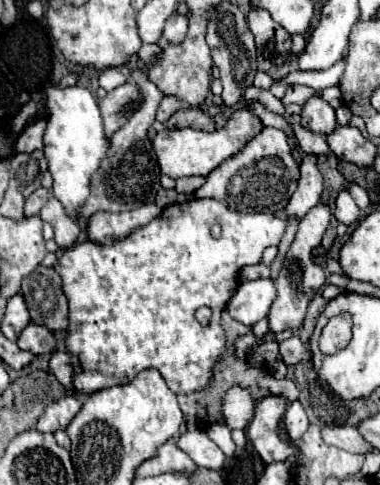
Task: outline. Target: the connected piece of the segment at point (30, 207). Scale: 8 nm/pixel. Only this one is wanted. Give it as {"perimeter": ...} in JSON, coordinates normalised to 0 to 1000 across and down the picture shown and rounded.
{"perimeter":[[[103,386],[103,390],[92,390],[76,406],[71,406],[71,414],[66,414],[66,443],[71,447],[82,447],[82,443],[97,443],[103,435],[108,435],[108,427],[124,419],[124,410],[134,406],[134,394],[129,390],[113,390],[113,386]]]}

